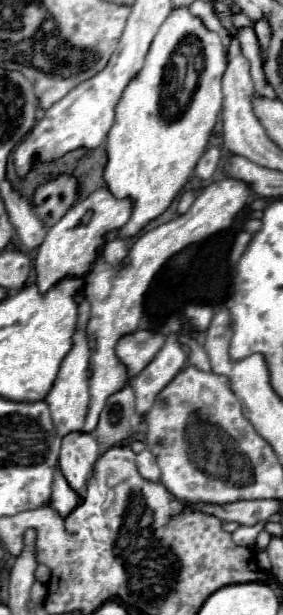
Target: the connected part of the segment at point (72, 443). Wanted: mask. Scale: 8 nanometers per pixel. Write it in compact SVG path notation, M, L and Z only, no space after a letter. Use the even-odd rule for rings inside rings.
M70 432L62 438L58 468L68 486L80 496L84 496L86 480L98 454L98 442L90 432Z

